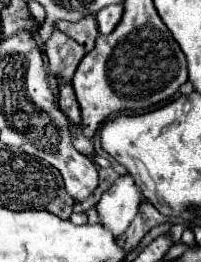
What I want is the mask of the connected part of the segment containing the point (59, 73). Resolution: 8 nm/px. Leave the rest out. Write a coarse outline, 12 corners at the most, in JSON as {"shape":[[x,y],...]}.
{"shape":[[53,31],[45,45],[51,75],[65,85],[85,49]]}

